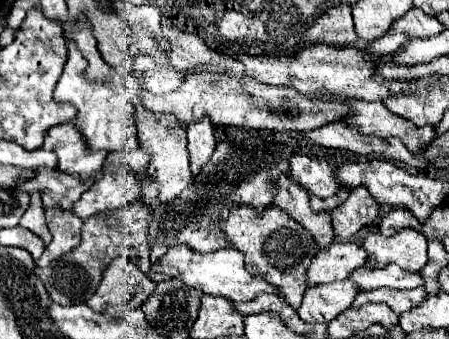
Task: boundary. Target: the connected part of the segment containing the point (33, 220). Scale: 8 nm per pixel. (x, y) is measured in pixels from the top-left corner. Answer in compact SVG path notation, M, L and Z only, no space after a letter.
M34 191L30 197L32 197L30 207L26 209L24 217L20 219L20 225L26 227L26 229L30 229L32 233L36 233L38 237L42 237L46 243L50 243L52 241L52 235L50 235L50 231L46 227L46 219L44 219L44 211L46 209L42 205L42 197L40 197L38 191Z

